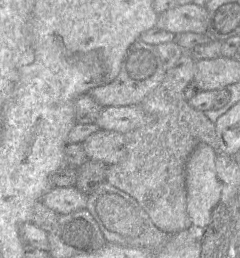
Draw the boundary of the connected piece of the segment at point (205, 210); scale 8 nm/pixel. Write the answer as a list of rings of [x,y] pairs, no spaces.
[[[200,143],[189,156],[185,165],[187,212],[192,226],[205,229],[213,208],[221,199],[221,183],[216,174],[217,152]]]

